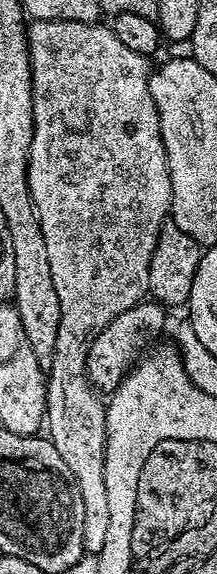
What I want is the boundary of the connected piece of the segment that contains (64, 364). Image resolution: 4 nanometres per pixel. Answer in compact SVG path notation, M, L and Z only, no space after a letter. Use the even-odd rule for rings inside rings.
M35 20L28 25L27 28L27 43L29 44L29 56L31 57L31 91L33 92L33 124L35 131L33 132L33 144L29 152L29 164L27 165L27 179L29 180L29 192L31 193L31 202L35 206L35 217L41 228L41 236L45 236L45 248L49 255L49 269L53 275L53 288L57 288L57 304L61 304L61 322L57 324L57 348L51 357L51 364L46 371L47 379L47 416L45 419L45 430L49 435L51 442L57 447L57 453L61 455L61 460L65 460L65 468L73 483L74 493L77 495L77 506L81 511L81 533L83 536L83 549L88 555L97 556L101 552L101 548L105 548L105 536L109 532L109 496L105 493L105 448L107 447L107 408L102 398L100 391L96 390L87 380L87 347L91 345L91 341L110 324L117 316L121 316L121 312L125 312L129 308L133 308L138 302L144 301L148 297L149 291L149 264L153 256L153 248L157 248L157 236L161 232L161 224L168 221L171 212L171 177L169 176L169 164L167 163L167 153L165 152L165 144L161 136L161 124L159 123L159 113L155 107L153 96L149 92L149 80L153 73L153 66L150 66L148 55L132 52L129 48L125 48L125 44L121 44L121 40L117 40L117 36L113 33L110 25L100 24L99 22L70 22L69 20Z

